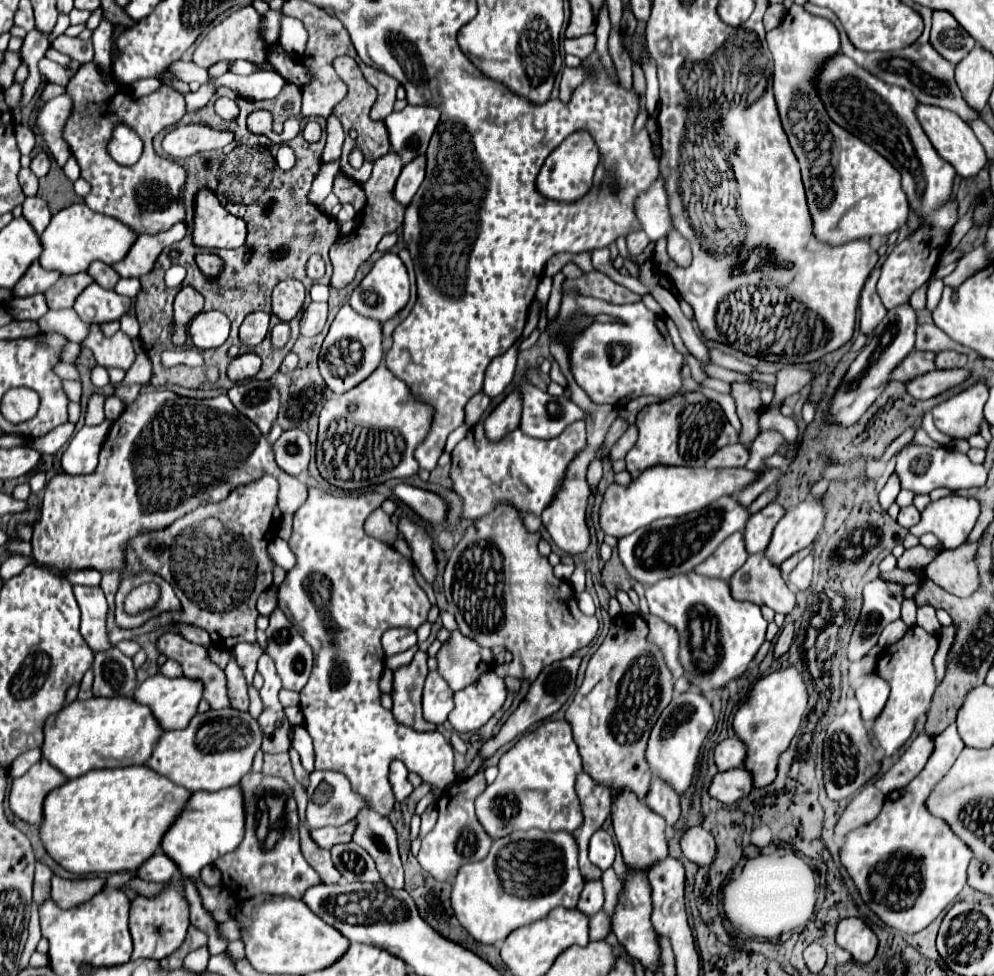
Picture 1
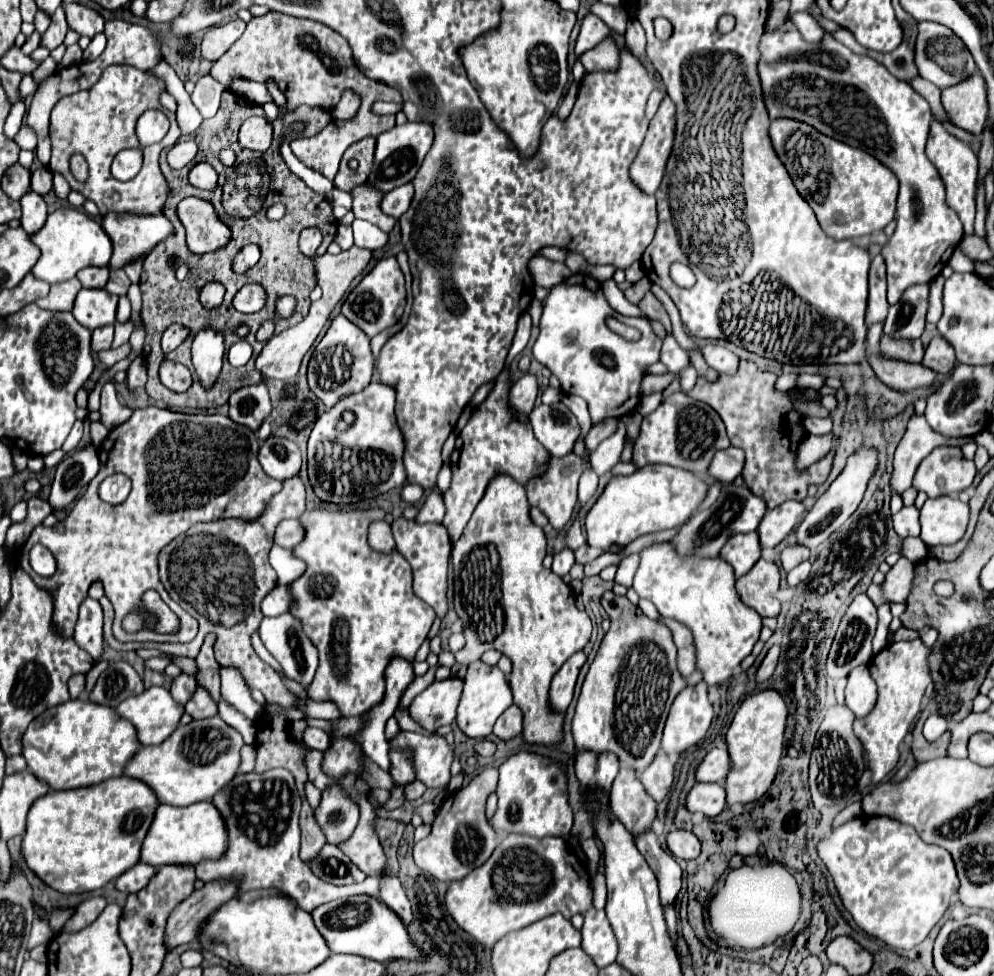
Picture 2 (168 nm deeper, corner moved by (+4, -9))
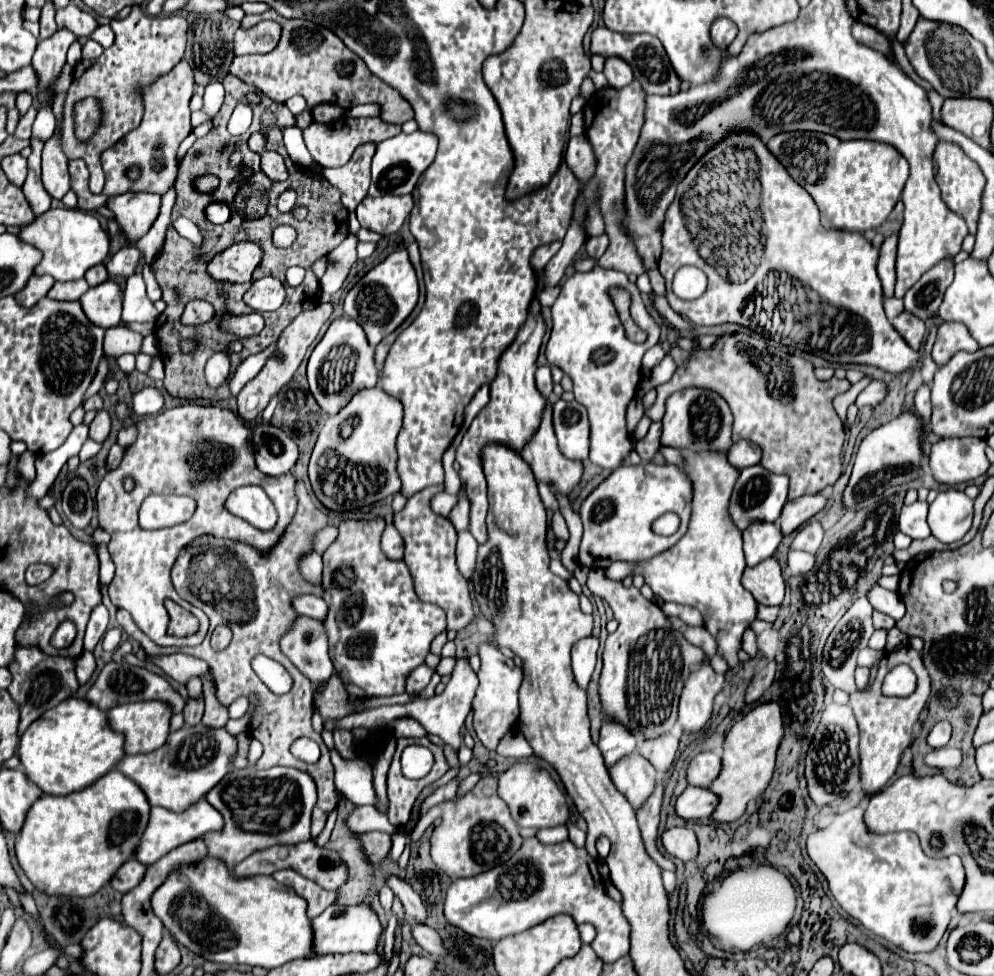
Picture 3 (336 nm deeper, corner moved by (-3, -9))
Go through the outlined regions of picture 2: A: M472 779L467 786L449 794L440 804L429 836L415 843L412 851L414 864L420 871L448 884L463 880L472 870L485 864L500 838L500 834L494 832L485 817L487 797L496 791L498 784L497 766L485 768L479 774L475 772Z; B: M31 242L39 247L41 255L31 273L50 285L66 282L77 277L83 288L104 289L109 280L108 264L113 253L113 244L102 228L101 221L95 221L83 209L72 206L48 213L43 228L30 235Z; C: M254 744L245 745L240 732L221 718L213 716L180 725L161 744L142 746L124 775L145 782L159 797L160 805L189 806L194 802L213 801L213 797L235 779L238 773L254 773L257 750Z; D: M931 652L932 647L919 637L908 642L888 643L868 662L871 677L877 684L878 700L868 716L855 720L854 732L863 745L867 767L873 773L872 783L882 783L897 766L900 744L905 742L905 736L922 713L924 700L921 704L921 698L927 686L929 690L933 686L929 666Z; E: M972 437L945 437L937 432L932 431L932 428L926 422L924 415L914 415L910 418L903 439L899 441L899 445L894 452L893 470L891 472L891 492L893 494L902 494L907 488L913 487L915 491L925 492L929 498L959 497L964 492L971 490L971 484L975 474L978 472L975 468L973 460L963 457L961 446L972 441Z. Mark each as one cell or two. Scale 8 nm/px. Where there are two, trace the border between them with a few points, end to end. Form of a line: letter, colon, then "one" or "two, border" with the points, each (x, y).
A: one
B: two, border (107, 267), (83, 267), (76, 276)
C: two, border (244, 744), (239, 750), (240, 772)
D: one
E: two, border (960, 447), (952, 445), (935, 447), (915, 469), (911, 481), (912, 486)

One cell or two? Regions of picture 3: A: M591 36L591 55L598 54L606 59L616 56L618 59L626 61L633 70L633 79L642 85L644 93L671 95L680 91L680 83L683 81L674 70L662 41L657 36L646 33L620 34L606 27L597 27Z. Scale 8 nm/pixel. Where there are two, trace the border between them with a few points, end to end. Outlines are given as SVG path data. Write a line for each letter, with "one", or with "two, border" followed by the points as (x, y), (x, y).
A: one

